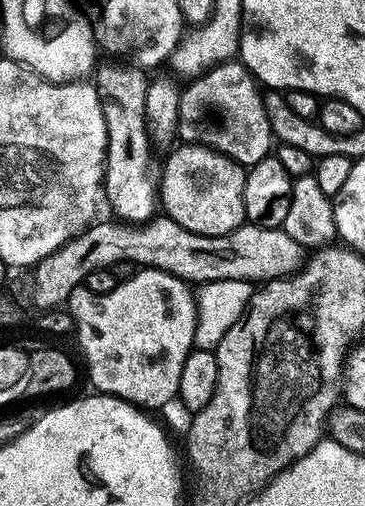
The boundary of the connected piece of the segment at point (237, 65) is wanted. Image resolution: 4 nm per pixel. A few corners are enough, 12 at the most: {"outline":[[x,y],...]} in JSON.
{"outline":[[239,61],[182,88],[178,138],[244,168],[272,154],[264,92]]}

